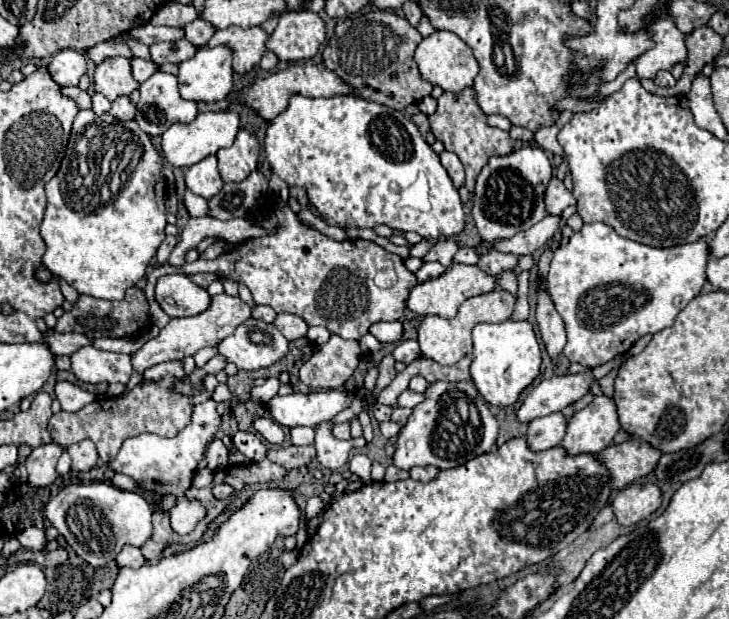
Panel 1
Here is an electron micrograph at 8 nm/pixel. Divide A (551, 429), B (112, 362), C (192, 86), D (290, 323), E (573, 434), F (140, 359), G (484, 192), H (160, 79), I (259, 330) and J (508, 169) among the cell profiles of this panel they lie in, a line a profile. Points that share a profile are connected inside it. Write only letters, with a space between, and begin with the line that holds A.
A
B
C
D
E
F
G J
H
I

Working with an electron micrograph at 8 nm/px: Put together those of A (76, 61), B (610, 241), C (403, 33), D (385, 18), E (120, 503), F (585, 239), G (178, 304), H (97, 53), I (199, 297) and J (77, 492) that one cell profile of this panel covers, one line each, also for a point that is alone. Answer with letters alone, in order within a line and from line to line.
A
B F
C D
E J
G I
H

